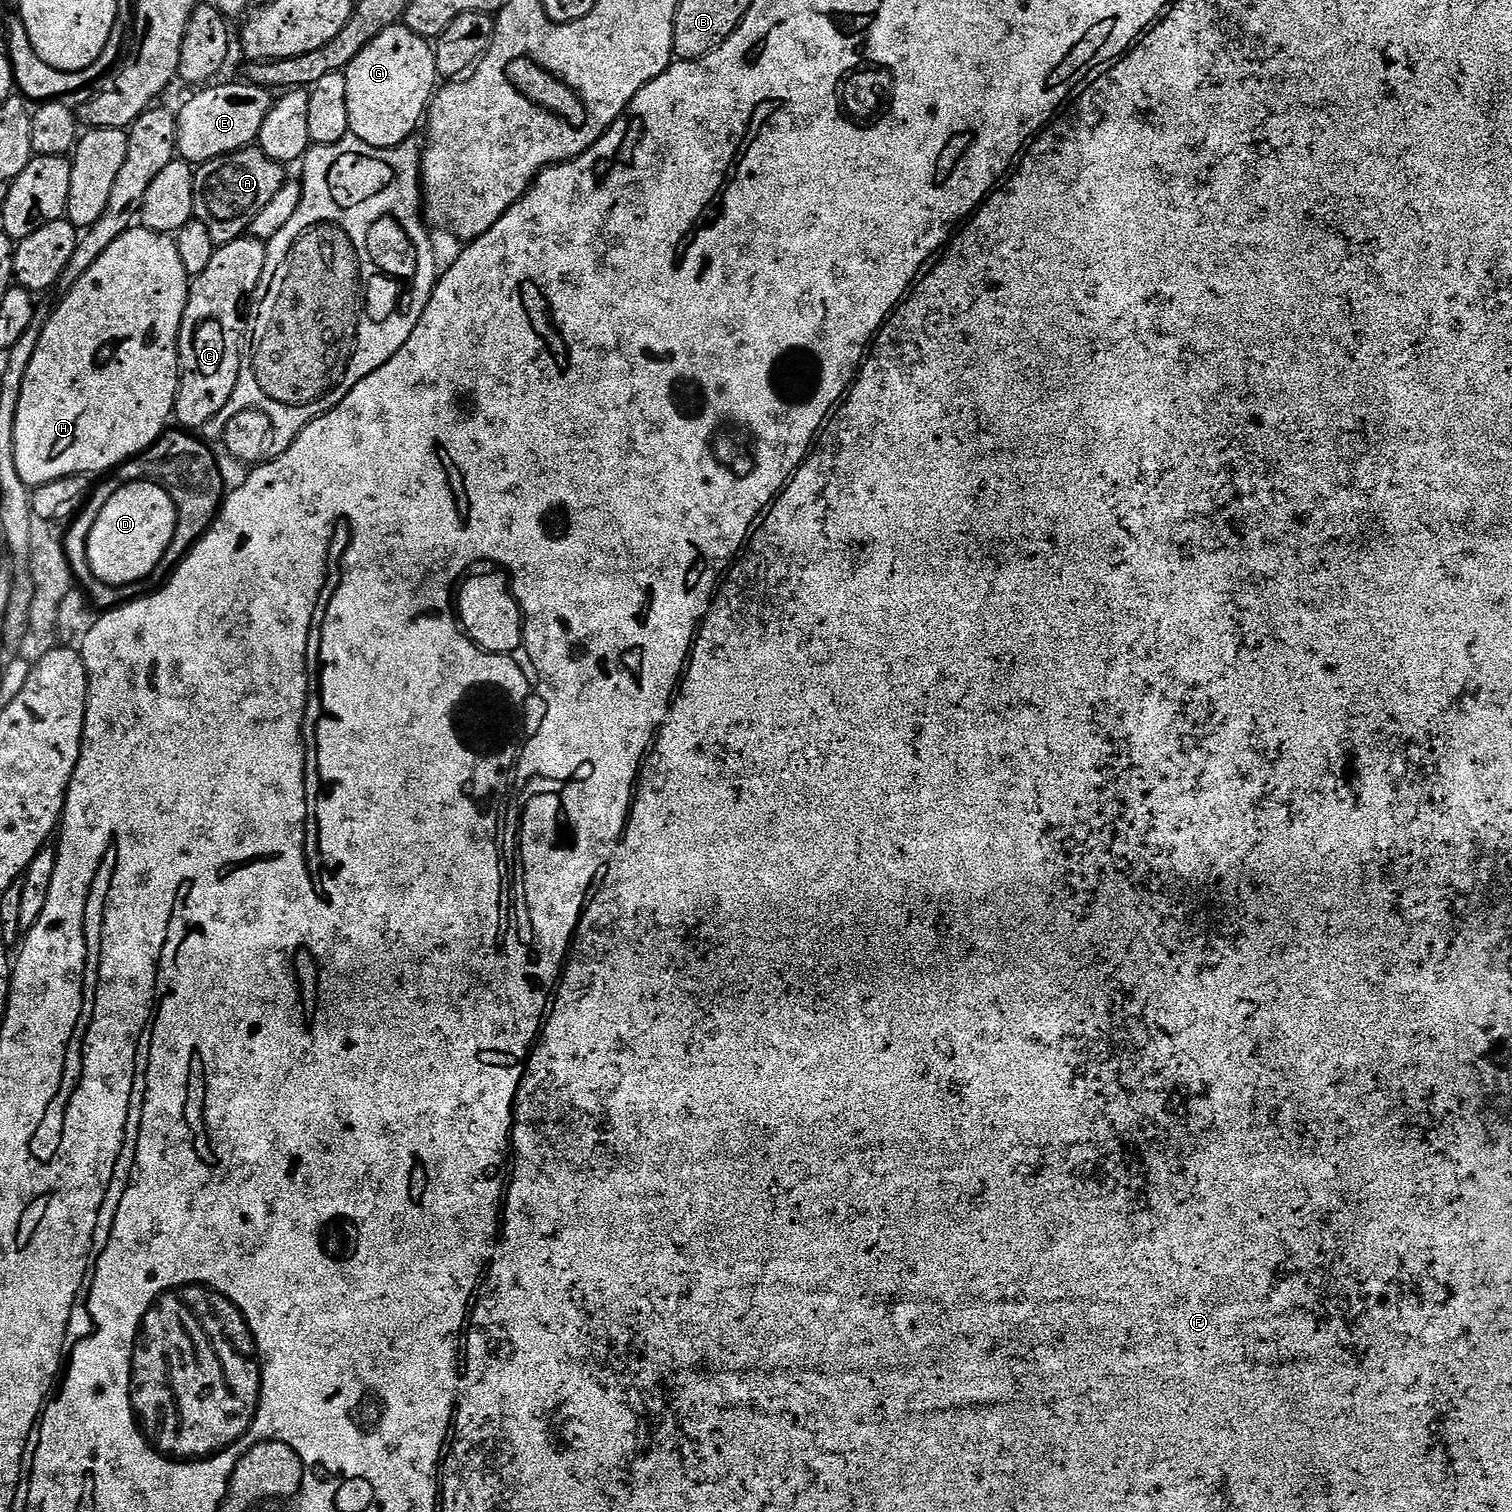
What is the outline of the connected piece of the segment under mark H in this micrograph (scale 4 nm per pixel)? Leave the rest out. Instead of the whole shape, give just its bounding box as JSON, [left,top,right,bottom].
[14,226,190,486]

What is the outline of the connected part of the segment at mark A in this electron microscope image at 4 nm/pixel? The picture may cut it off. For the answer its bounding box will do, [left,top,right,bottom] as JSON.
[194,147,286,245]

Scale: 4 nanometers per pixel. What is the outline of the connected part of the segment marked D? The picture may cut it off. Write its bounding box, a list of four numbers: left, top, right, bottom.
[88,478,177,588]

